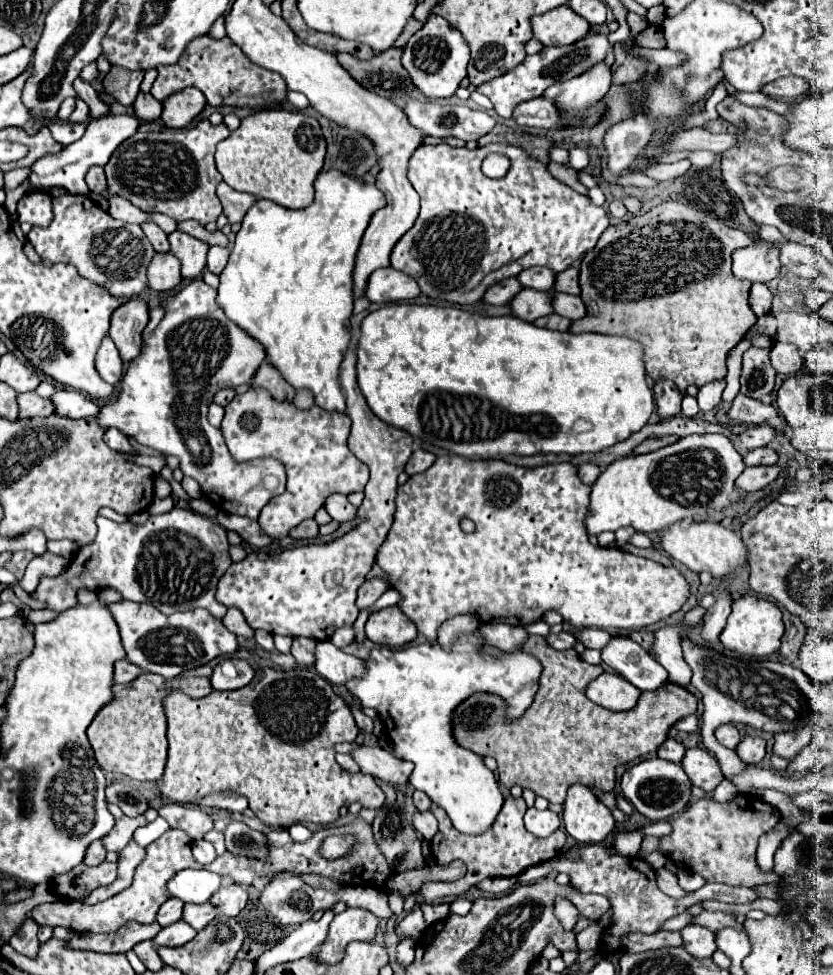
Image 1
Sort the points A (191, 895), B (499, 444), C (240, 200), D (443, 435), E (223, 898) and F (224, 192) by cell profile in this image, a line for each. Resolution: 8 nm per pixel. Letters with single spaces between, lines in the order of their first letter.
A
B D
C F
E

